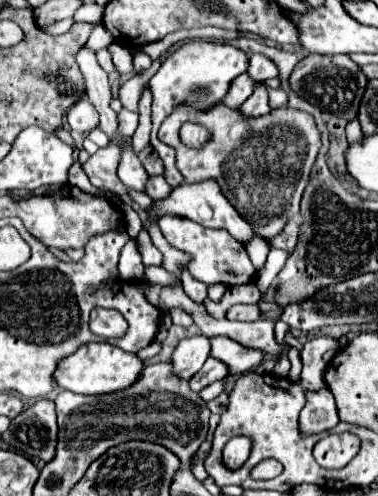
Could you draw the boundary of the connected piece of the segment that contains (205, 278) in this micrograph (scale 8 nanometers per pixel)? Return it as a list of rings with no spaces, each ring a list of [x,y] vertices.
[[[161,216],[159,218],[159,228],[161,228],[163,236],[175,248],[181,248],[183,252],[193,256],[193,262],[189,264],[189,274],[195,280],[201,280],[205,284],[223,282],[227,286],[239,286],[239,284],[253,282],[255,268],[253,268],[243,244],[237,242],[229,232],[205,228],[205,226],[197,224],[197,222],[181,218],[181,216]]]

